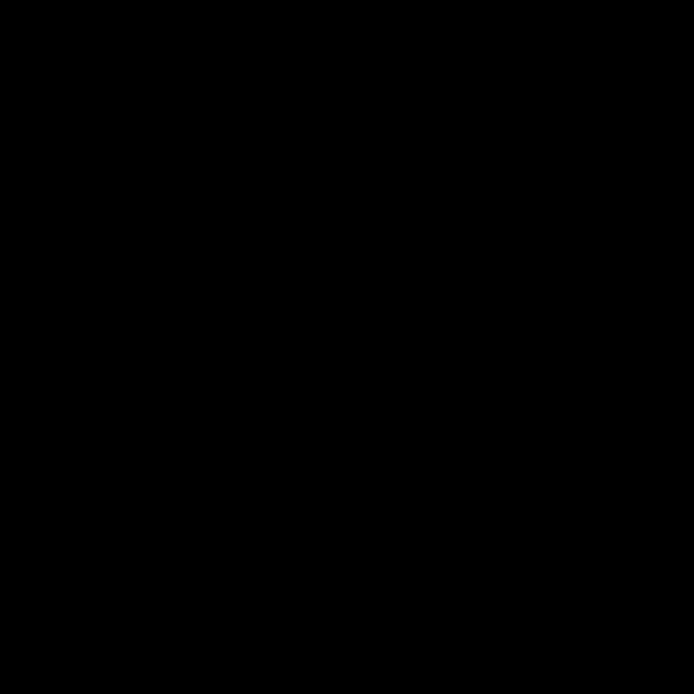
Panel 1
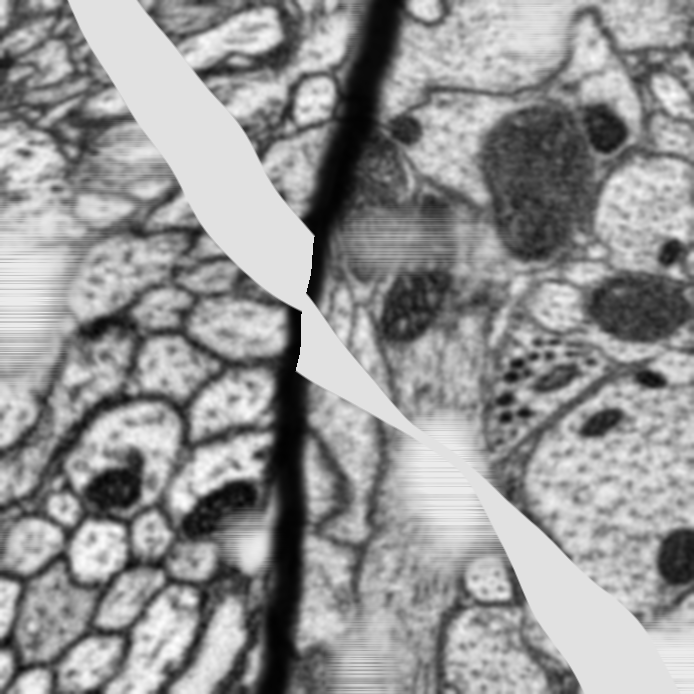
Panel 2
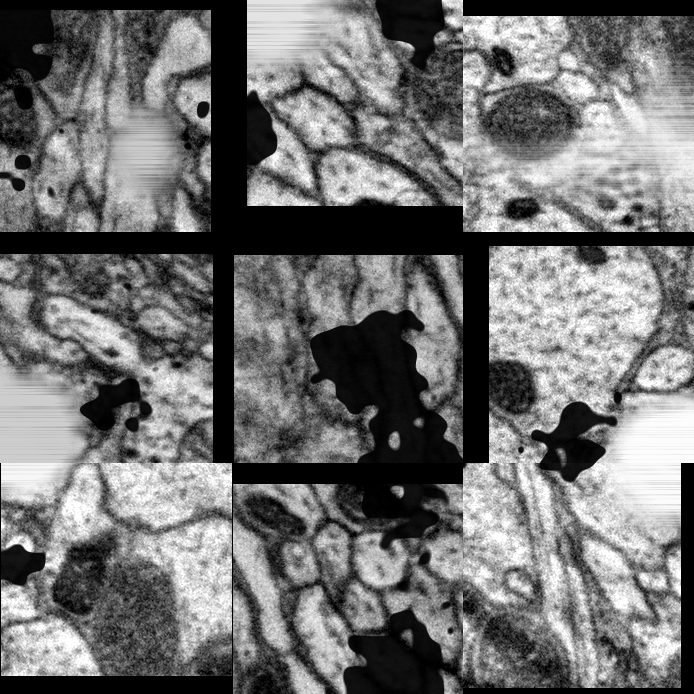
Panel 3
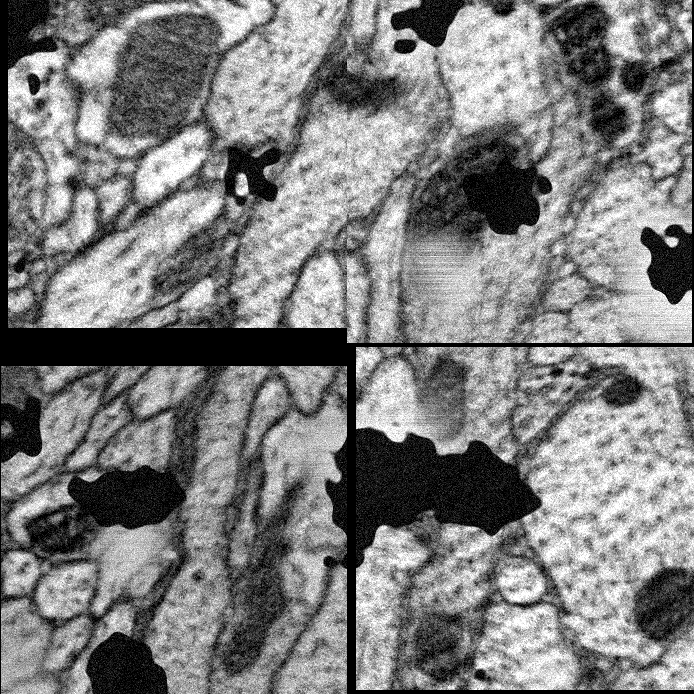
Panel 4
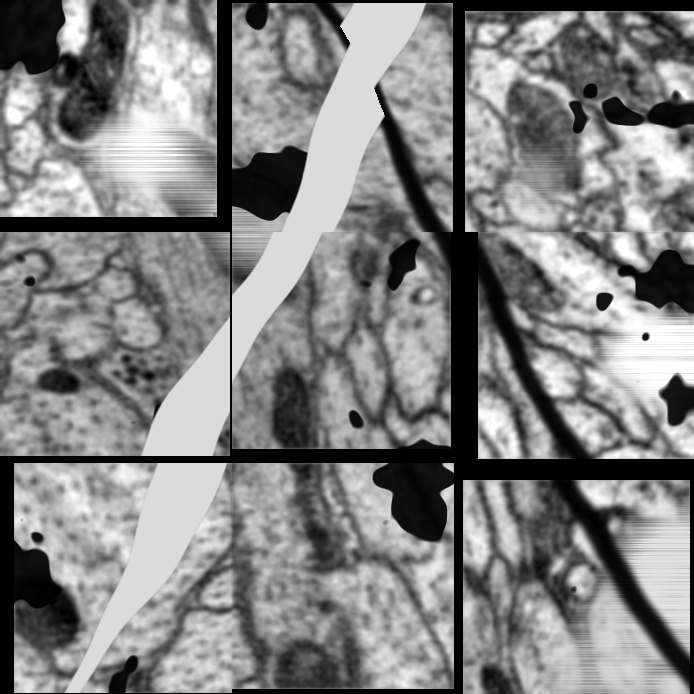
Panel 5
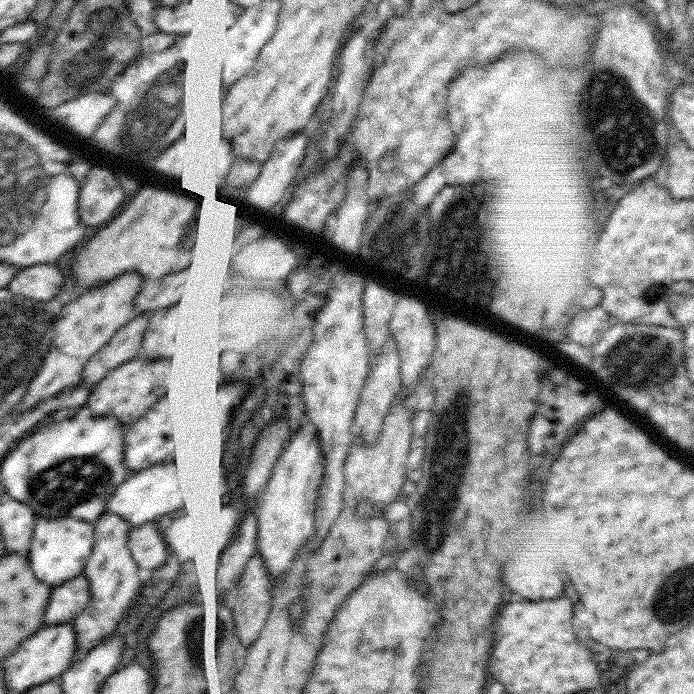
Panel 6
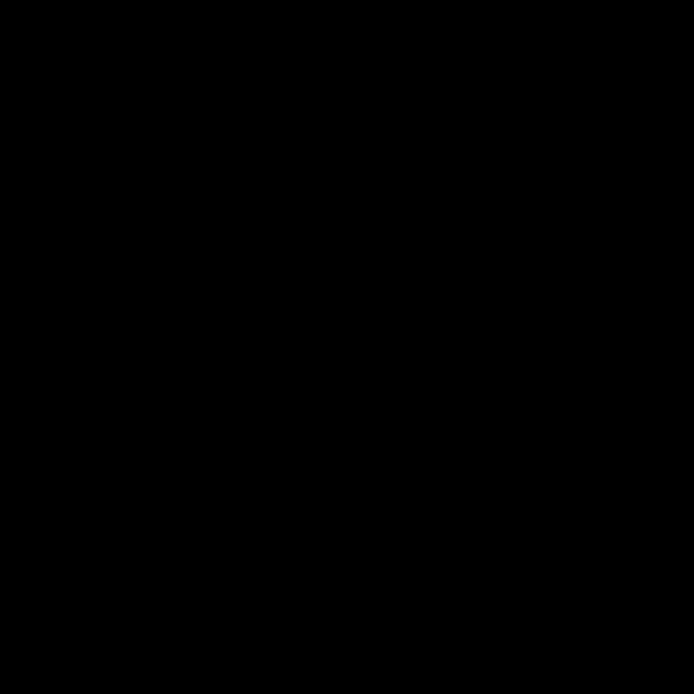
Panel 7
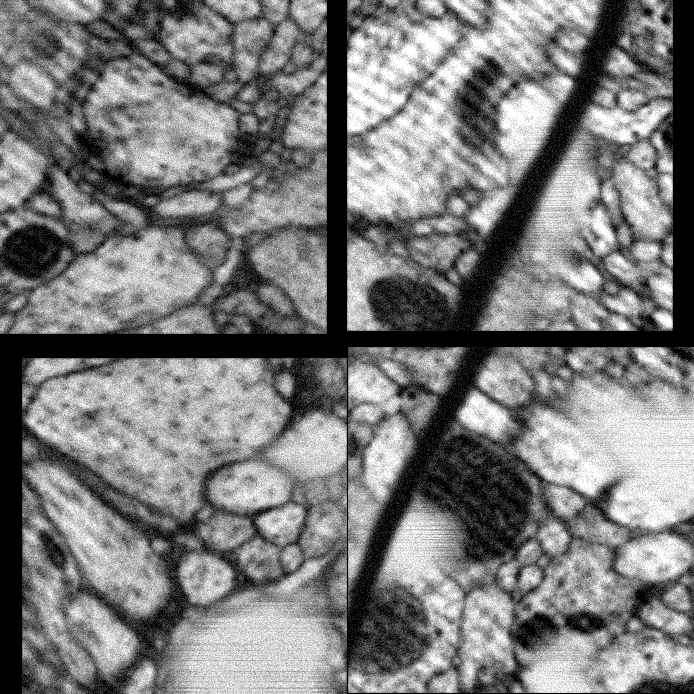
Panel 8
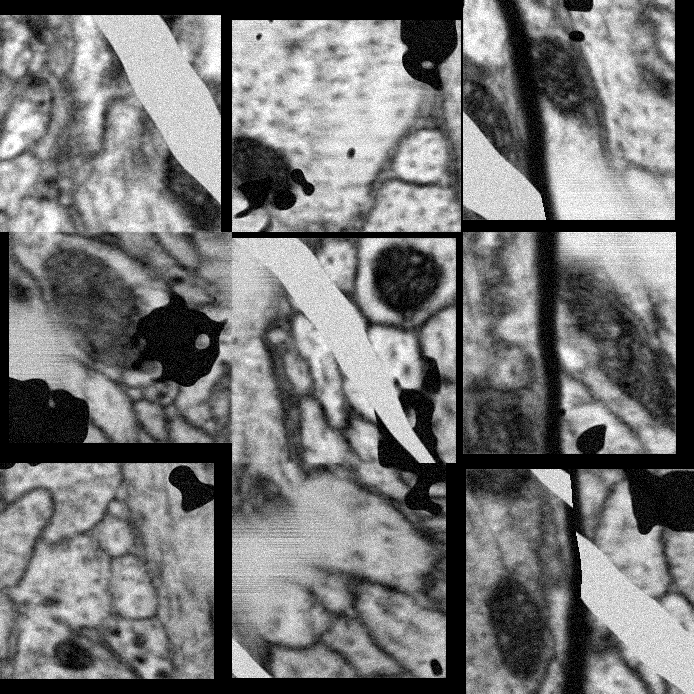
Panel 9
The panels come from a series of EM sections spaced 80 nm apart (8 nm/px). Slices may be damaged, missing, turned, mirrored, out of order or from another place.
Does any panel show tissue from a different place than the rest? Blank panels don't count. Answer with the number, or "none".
8

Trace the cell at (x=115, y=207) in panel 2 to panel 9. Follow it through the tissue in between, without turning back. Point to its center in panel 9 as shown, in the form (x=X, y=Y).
(x=365, y=469)

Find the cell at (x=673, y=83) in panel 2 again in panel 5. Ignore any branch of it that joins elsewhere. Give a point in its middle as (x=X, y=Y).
(x=24, y=94)

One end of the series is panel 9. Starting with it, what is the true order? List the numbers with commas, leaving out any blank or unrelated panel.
9, 4, 5, 6, 3, 2

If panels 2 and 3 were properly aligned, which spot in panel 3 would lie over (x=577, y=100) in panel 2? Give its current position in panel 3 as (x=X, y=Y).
(x=95, y=557)

